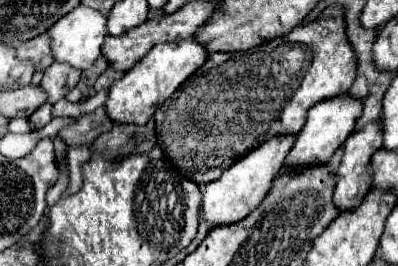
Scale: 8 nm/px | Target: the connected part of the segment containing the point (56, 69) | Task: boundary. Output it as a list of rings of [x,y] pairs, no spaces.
[[[53,62],[47,70],[45,70],[45,76],[41,80],[41,86],[43,90],[49,94],[49,102],[55,104],[57,100],[65,98],[65,94],[69,90],[73,90],[77,86],[81,78],[81,72],[75,70],[75,68],[69,68],[69,64],[63,64],[63,62]]]

